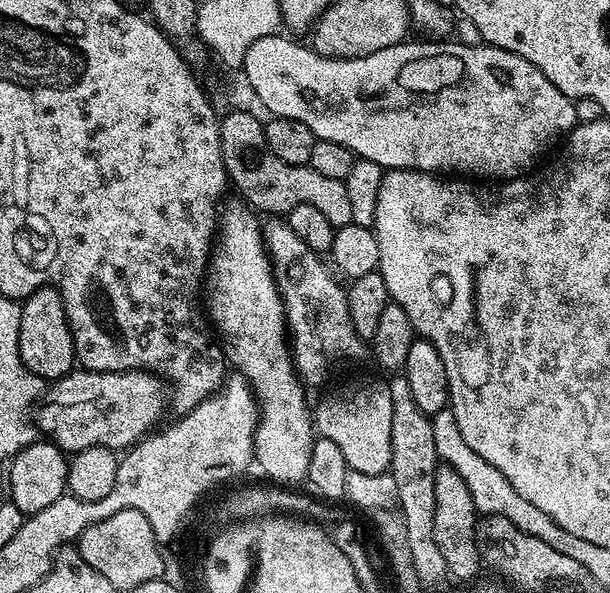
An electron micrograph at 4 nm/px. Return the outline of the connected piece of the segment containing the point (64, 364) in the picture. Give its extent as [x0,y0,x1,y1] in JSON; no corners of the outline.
[20,286,76,382]

